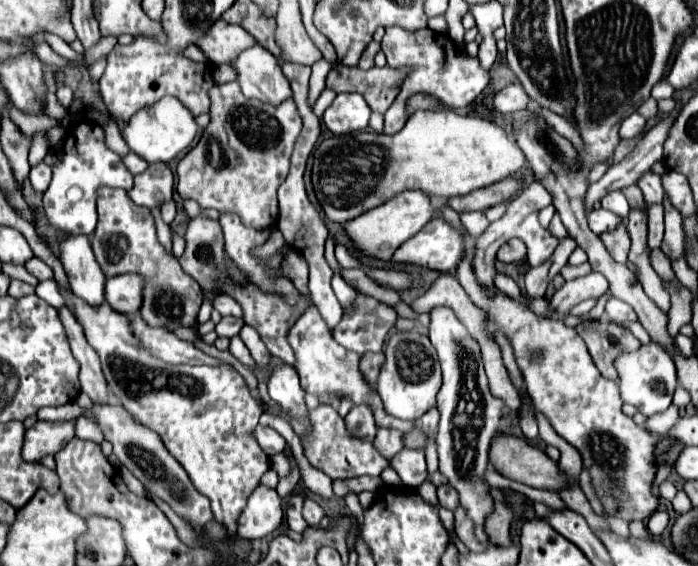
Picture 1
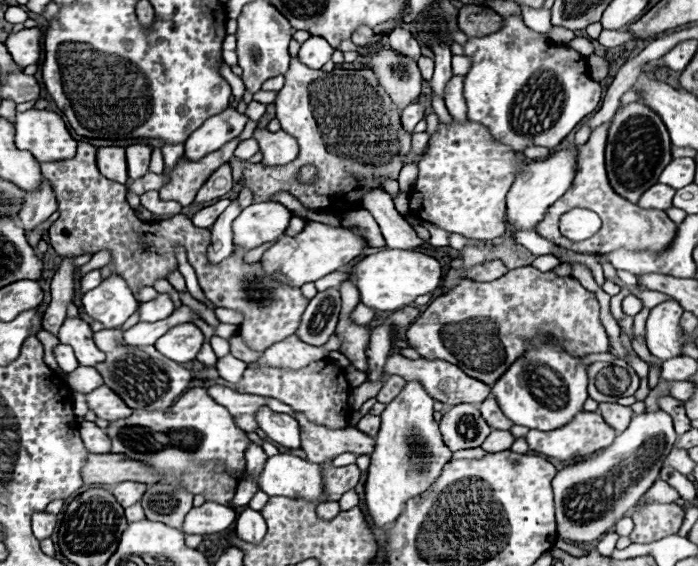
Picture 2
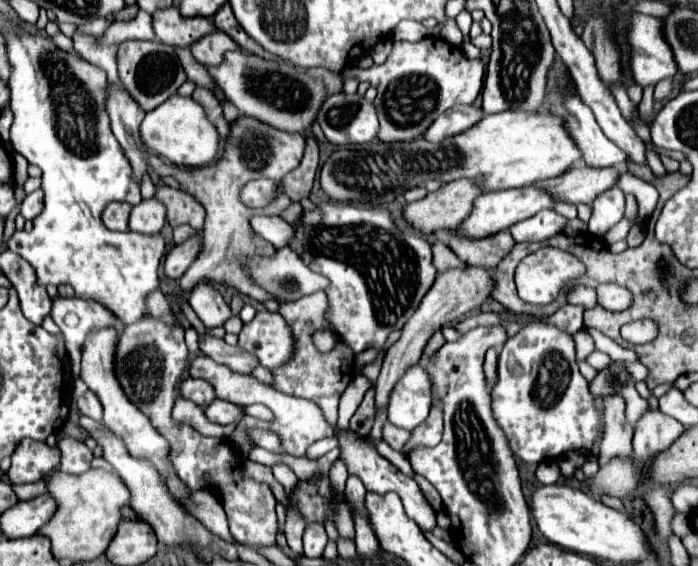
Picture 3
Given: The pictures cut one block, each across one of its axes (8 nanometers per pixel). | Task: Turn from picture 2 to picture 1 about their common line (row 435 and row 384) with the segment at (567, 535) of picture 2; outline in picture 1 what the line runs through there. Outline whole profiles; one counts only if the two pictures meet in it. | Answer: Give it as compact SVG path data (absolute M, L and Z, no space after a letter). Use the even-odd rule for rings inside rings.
M650 342L640 346L640 350L632 352L632 354L622 354L618 358L618 382L620 382L620 394L622 400L636 406L644 416L654 416L660 414L664 410L668 410L668 406L672 404L672 394L676 388L676 366L674 360L670 356L670 352L666 348L662 348L658 342Z

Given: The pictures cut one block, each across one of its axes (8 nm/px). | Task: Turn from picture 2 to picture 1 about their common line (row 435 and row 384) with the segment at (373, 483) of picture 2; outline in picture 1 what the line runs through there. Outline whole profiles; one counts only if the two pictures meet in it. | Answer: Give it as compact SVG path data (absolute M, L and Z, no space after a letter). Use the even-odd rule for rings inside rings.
M394 330L394 332L390 332L390 340L388 340L384 354L386 354L386 362L380 370L378 384L376 384L378 396L382 398L382 404L384 404L384 410L390 416L396 416L400 420L418 420L422 414L426 414L436 404L436 394L438 394L440 384L442 384L440 364L438 364L436 352L434 352L428 336L420 336L418 332L398 332L398 330Z

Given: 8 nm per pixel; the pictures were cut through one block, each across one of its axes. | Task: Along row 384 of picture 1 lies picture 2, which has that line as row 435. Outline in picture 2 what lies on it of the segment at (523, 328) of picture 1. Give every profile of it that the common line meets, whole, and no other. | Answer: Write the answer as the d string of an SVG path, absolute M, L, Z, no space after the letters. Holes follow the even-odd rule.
M580 412L574 418L574 422L566 424L566 428L556 428L556 430L548 432L530 429L526 434L530 450L536 450L536 452L550 456L550 458L556 458L560 462L590 456L598 450L604 450L606 446L610 446L614 442L614 438L616 438L616 432L602 420L602 416L598 412Z

